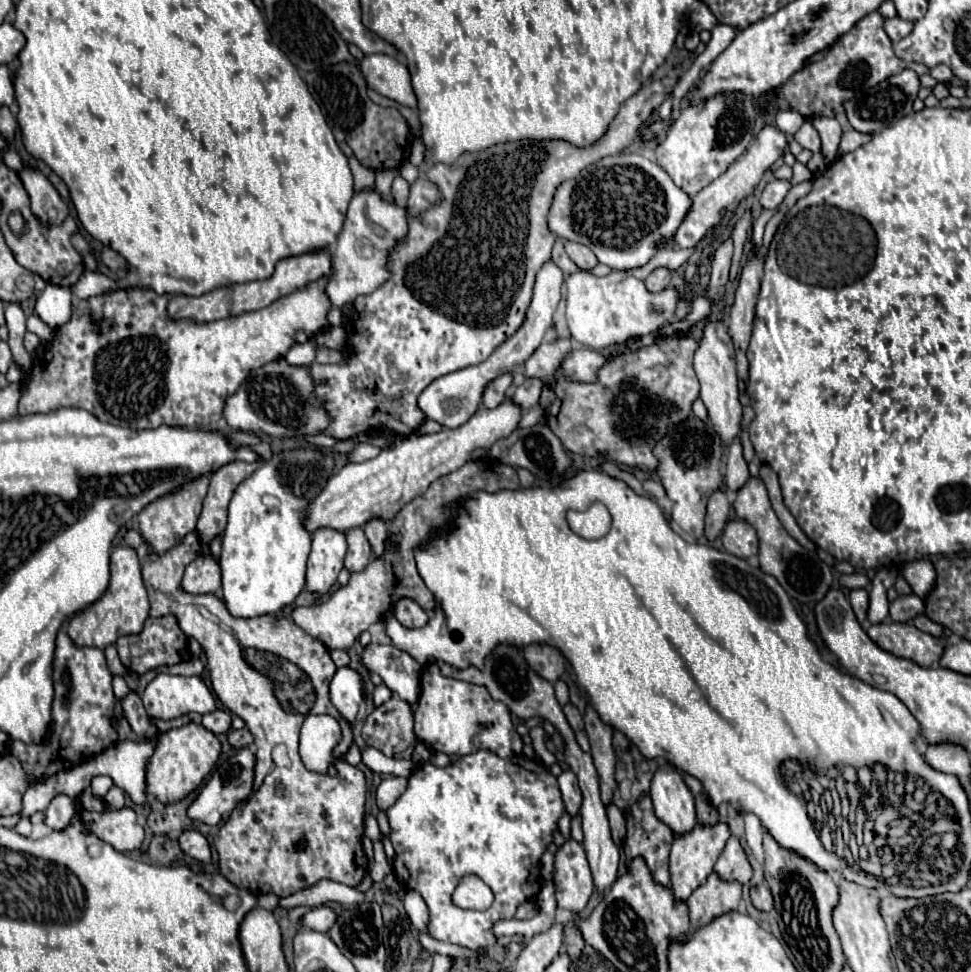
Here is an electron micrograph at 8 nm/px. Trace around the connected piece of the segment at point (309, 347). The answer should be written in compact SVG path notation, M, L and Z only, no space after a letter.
M297 343L285 355L285 361L293 367L309 367L315 361L315 343Z

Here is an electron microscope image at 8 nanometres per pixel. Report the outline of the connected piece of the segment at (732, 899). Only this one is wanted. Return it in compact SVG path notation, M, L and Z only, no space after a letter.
M709 875L707 883L693 891L687 899L691 931L697 931L717 919L723 913L737 911L741 901L741 885L739 883L725 883L717 879L717 875Z

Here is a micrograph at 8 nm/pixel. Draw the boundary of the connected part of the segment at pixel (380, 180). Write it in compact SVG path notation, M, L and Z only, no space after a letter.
M389 169L389 171L375 171L375 189L387 199L387 201L393 201L391 197L391 183L395 179L399 171L397 169Z

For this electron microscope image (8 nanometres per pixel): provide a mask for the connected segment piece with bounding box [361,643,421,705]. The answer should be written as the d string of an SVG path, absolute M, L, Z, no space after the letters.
M371 643L369 647L365 647L361 661L367 671L379 673L383 683L391 691L399 693L401 699L411 705L417 703L421 667L411 655L393 645Z

